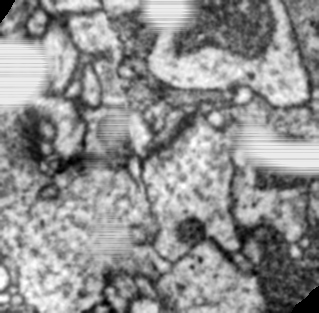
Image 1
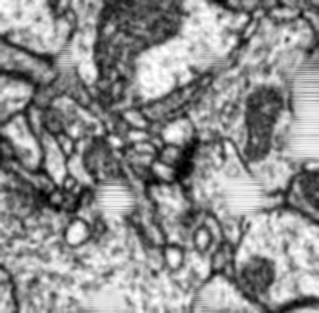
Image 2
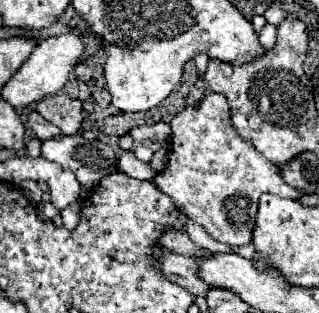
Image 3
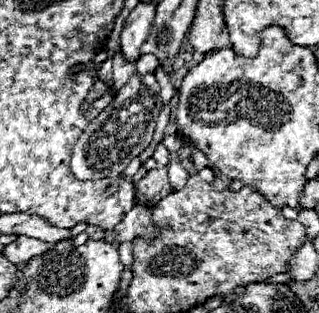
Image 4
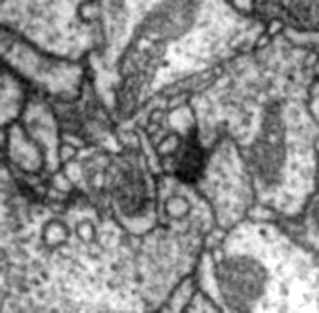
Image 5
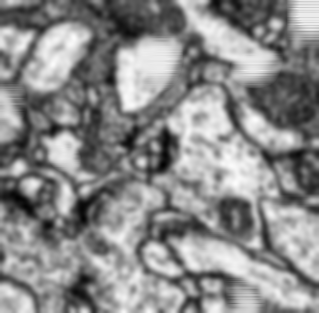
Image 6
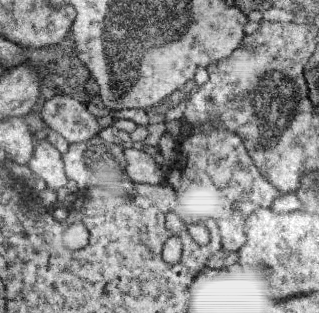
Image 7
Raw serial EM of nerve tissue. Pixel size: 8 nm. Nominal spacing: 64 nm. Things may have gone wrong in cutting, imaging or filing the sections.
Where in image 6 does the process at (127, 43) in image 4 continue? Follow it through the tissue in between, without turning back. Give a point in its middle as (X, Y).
(3, 118)

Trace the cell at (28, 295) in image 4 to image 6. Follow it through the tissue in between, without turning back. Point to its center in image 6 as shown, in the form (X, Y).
(312, 242)

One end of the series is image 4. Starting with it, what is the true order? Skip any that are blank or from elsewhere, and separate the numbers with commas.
4, 5, 2, 7, 1, 3, 6

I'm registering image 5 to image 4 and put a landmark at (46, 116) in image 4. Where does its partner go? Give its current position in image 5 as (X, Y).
(84, 269)

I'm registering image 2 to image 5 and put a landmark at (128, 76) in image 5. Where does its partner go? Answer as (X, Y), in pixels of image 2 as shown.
(103, 67)

